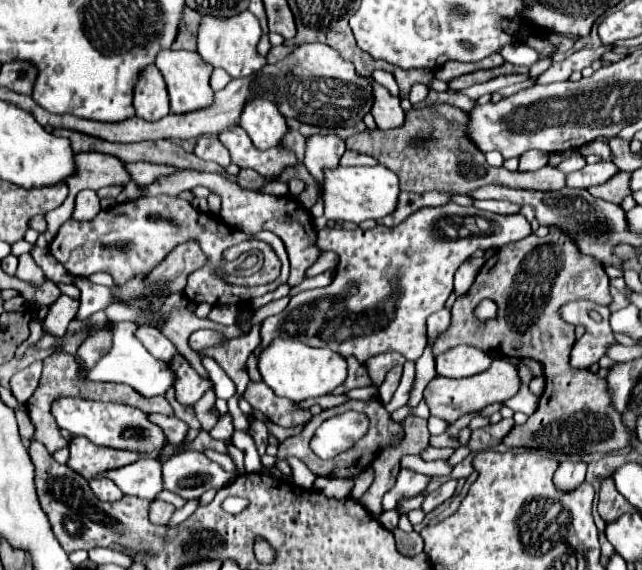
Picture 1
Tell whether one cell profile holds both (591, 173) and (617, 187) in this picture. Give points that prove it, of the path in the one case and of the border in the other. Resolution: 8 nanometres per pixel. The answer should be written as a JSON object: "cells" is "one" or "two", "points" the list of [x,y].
{"cells":"two","points":[[587,189],[590,189],[592,186],[605,184],[614,176],[620,174],[620,172],[623,172]]}

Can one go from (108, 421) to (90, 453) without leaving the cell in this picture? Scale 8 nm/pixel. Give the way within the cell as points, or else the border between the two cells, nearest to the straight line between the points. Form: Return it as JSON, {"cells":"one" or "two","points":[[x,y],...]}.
{"cells":"two","points":[[75,437],[88,438],[89,441],[98,446],[148,454]]}

